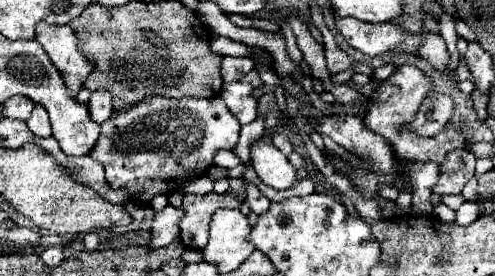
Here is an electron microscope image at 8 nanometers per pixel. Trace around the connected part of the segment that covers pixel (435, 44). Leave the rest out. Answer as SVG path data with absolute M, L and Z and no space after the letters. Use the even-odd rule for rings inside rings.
M438 34L428 36L428 38L424 40L424 44L422 44L422 48L414 52L414 56L428 60L436 70L440 70L440 72L444 72L446 76L450 76L450 74L446 72L446 64L448 64L450 54L448 54L448 50L446 50L446 44L444 44L444 38L442 38L442 36L438 36Z

